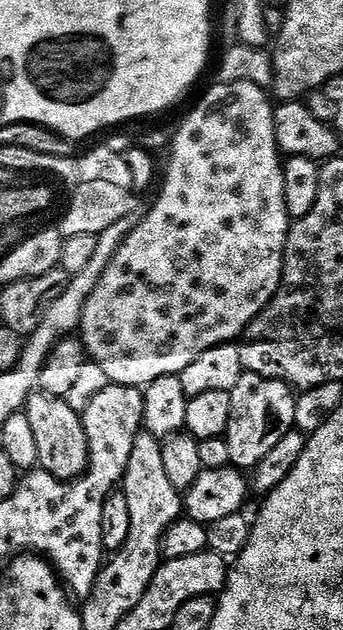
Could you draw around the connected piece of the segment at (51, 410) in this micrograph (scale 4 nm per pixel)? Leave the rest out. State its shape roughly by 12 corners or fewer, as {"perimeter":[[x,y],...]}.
{"perimeter":[[37,390],[26,411],[38,465],[59,480],[88,471],[88,439],[67,399]]}

